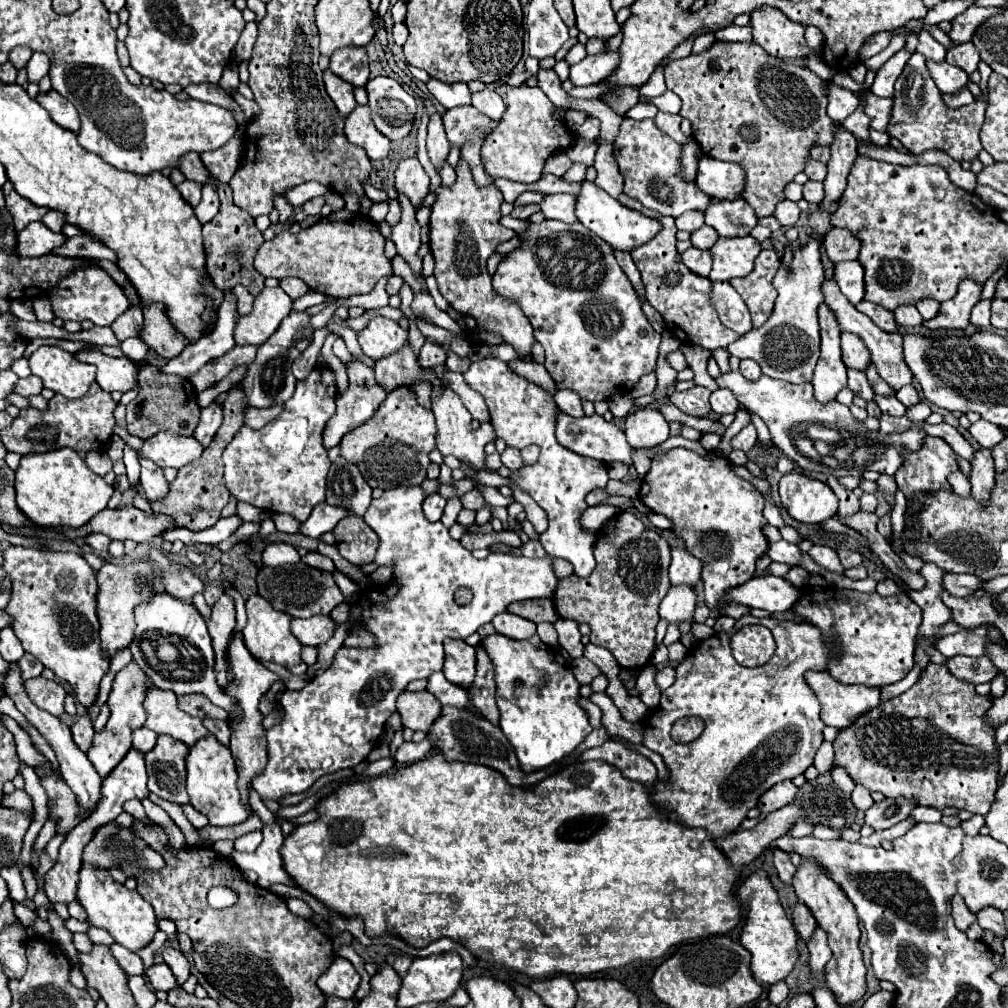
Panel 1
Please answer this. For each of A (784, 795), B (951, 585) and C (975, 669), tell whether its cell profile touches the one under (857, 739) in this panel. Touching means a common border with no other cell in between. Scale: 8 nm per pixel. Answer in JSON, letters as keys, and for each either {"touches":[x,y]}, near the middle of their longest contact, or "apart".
{"A":"apart","B":"apart","C":{"touches":[957,677]}}

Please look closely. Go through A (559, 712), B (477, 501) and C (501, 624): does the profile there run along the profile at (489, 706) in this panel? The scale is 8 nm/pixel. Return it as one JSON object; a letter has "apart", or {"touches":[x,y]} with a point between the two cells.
{"A":{"touches":[494,681]},"B":"apart","C":"apart"}

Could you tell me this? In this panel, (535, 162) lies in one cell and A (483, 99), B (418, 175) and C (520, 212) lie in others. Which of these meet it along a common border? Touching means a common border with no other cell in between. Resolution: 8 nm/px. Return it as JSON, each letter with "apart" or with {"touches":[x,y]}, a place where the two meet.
{"A":{"touches":[505,108]},"B":"apart","C":"apart"}

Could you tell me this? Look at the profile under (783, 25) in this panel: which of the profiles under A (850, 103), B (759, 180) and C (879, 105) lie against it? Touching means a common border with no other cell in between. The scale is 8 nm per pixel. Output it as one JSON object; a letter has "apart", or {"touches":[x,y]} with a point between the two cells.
{"A":"apart","B":{"touches":[769,53]},"C":"apart"}

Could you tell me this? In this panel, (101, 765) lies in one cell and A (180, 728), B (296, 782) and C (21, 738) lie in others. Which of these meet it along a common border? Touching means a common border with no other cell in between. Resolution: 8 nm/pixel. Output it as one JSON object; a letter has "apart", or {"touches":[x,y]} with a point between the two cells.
{"A":{"touches":[143,707]},"B":"apart","C":"apart"}

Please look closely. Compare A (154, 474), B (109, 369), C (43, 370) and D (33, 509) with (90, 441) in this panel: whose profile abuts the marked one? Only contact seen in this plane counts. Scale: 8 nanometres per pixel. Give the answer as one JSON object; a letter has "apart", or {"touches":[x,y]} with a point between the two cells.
{"A":"apart","B":{"touches":[101,387]},"C":{"touches":[79,397]},"D":{"touches":[57,449]}}

